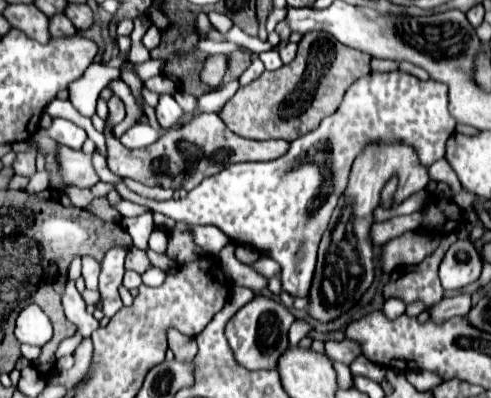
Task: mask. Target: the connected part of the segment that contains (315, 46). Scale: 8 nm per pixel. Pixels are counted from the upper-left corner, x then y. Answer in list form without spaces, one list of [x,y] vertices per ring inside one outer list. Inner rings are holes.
[[[307,32],[299,42],[293,64],[275,72],[263,72],[257,80],[241,86],[219,110],[219,118],[237,136],[251,140],[287,140],[313,130],[325,116],[331,116],[347,88],[371,72],[371,56],[353,50],[325,32]]]

